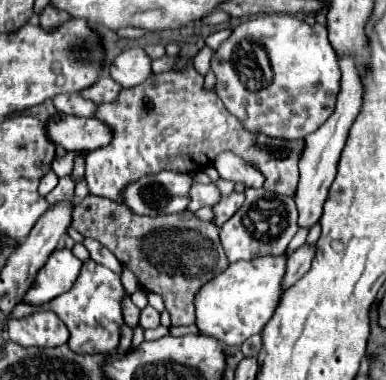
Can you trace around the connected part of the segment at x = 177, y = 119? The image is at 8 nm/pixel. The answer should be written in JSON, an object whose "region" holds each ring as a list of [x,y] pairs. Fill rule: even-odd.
{"region":[[[190,66],[186,72],[152,74],[146,82],[120,90],[114,102],[100,104],[96,118],[112,128],[114,140],[106,148],[88,152],[88,156],[87,152],[82,153],[86,157],[86,180],[84,177],[77,180],[75,200],[81,202],[90,190],[90,194],[120,202],[120,188],[124,184],[160,170],[192,174],[212,164],[216,152],[222,150],[238,152],[244,160],[258,164],[266,176],[264,190],[294,196],[298,186],[298,152],[304,142],[278,142],[244,132],[240,122],[220,104],[216,92],[208,92],[202,86],[204,78]]]}

